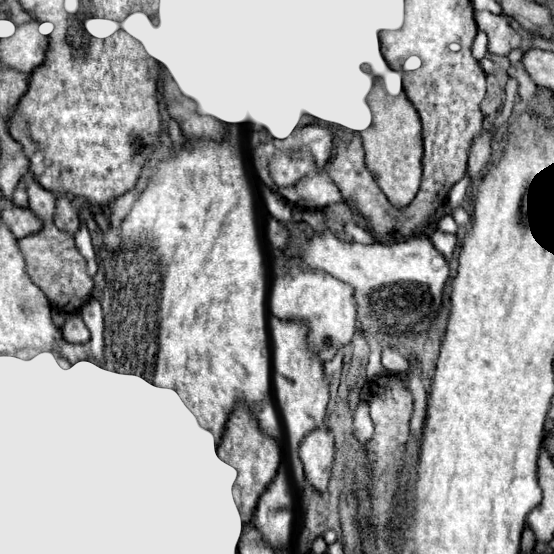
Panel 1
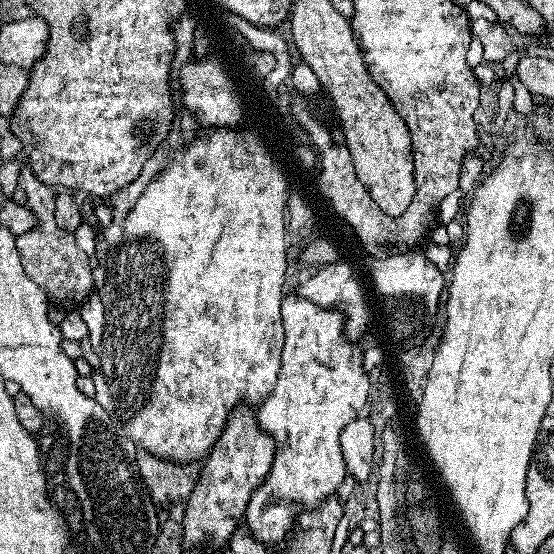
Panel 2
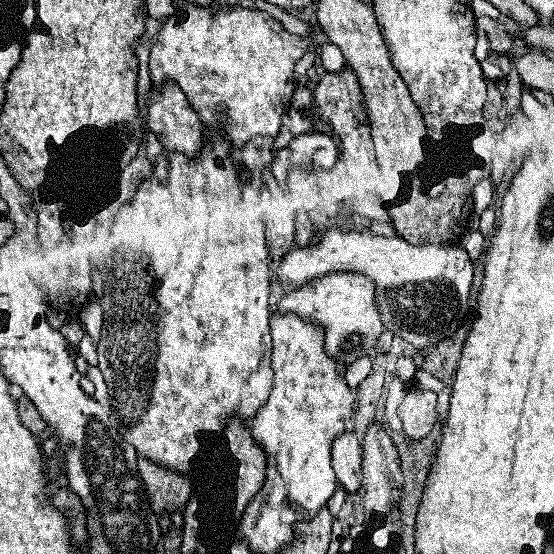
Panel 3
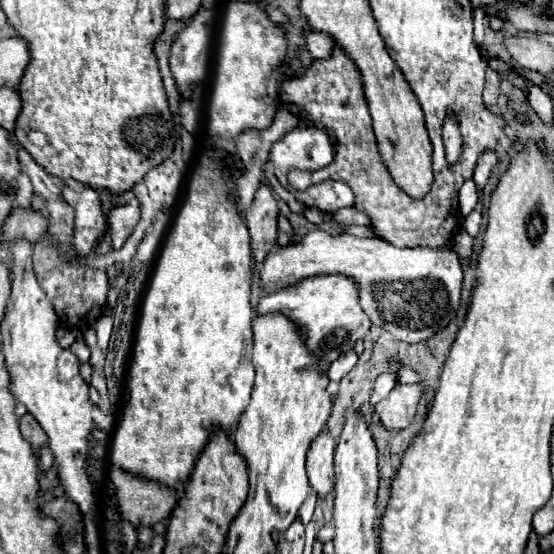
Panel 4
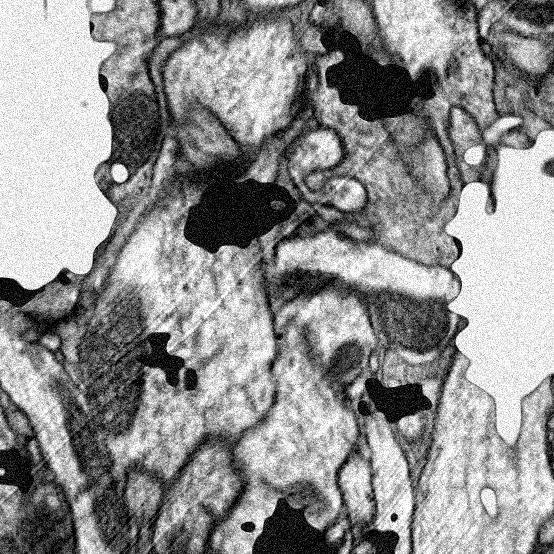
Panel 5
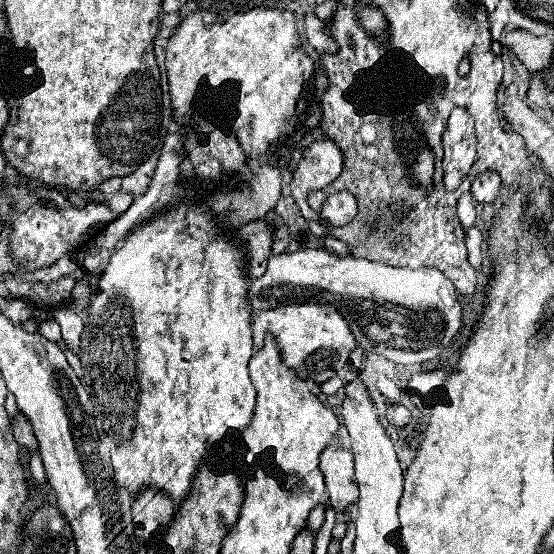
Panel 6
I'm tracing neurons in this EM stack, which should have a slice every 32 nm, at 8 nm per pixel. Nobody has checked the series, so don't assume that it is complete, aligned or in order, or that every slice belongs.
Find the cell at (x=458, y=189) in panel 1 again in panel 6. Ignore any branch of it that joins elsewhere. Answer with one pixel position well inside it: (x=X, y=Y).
(x=466, y=210)

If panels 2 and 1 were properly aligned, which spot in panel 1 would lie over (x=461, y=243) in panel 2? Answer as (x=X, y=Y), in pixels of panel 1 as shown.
(x=468, y=233)

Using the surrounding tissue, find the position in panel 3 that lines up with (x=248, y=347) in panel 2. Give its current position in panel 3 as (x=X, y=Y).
(x=239, y=354)

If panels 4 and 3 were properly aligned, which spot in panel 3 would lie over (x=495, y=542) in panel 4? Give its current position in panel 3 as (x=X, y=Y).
(x=513, y=544)

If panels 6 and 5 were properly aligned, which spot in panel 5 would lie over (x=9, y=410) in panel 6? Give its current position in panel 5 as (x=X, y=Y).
(x=5, y=407)

